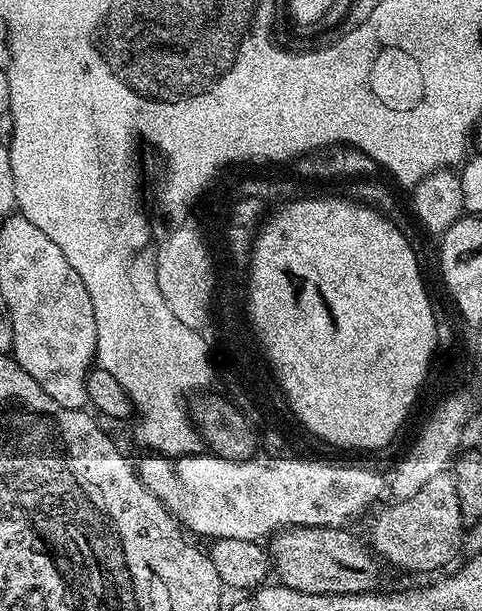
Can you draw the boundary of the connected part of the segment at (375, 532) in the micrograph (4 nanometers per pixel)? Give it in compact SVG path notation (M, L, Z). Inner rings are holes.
M446 471L435 475L435 479L431 479L423 487L419 487L419 491L415 491L415 495L411 495L409 499L393 501L386 509L379 510L369 525L367 545L386 566L388 566L387 564L394 565L395 568L402 569L405 573L434 572L433 574L436 574L438 571L452 566L457 552L462 552L463 549L463 520L459 496L456 494L456 479L452 472Z

